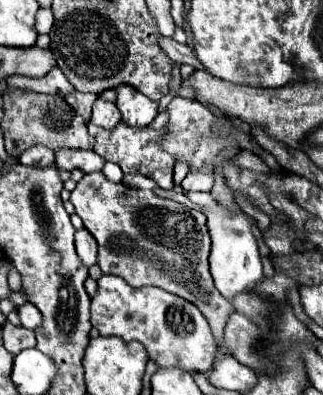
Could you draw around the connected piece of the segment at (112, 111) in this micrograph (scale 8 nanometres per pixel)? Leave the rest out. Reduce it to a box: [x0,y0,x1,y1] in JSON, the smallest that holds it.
[91,98,121,130]

